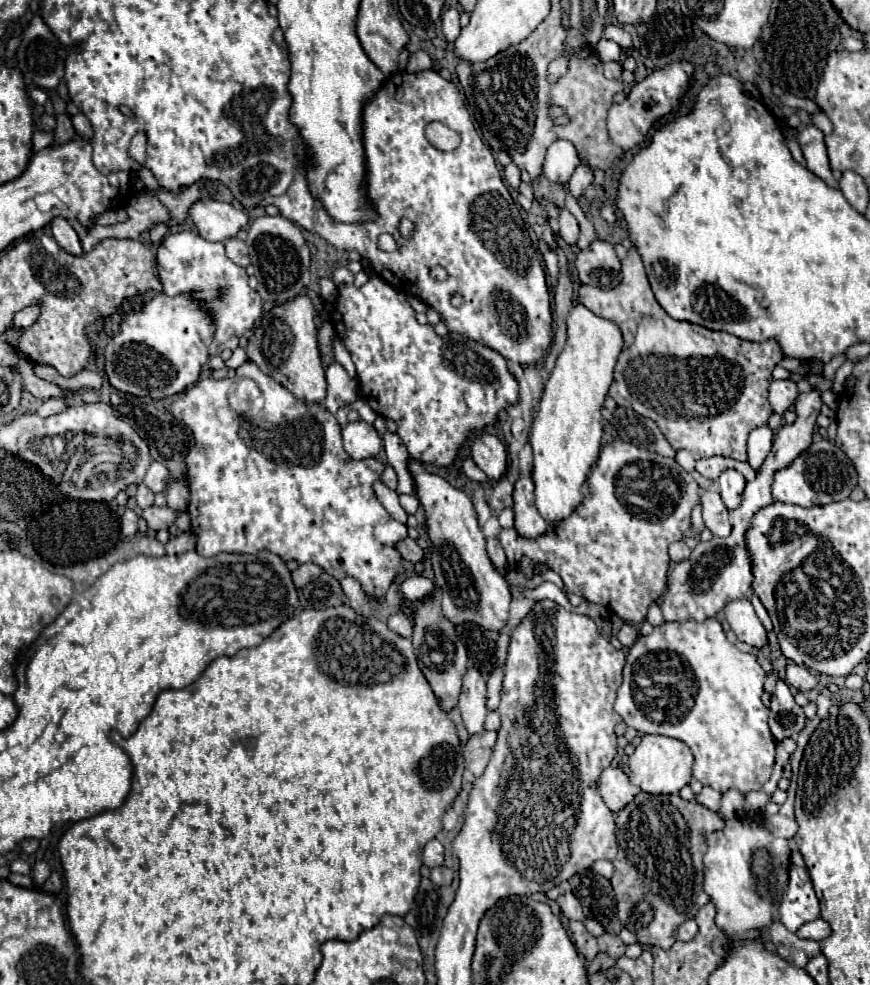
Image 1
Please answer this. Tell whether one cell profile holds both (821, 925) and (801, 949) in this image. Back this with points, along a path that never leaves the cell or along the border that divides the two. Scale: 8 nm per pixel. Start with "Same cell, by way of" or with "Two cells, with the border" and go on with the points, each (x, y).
Two cells, with the border (796, 933), (796, 936), (798, 936), (798, 938), (817, 940), (820, 943)

